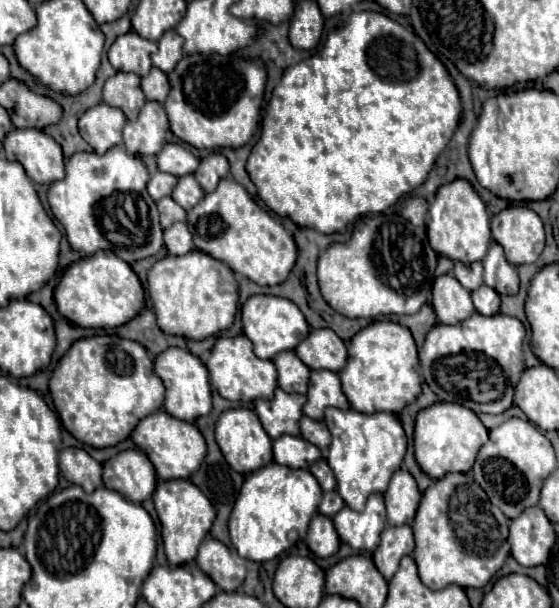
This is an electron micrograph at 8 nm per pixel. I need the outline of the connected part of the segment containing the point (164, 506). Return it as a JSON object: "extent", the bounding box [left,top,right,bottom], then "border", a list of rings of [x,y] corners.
{"extent":[152,479,216,565],"border":[[[188,479],[158,481],[152,499],[154,499],[154,505],[156,505],[158,519],[160,519],[160,535],[162,535],[164,551],[166,551],[166,557],[168,557],[170,565],[192,563],[196,559],[200,543],[208,535],[208,531],[212,527],[212,521],[216,517],[212,503]]]}

